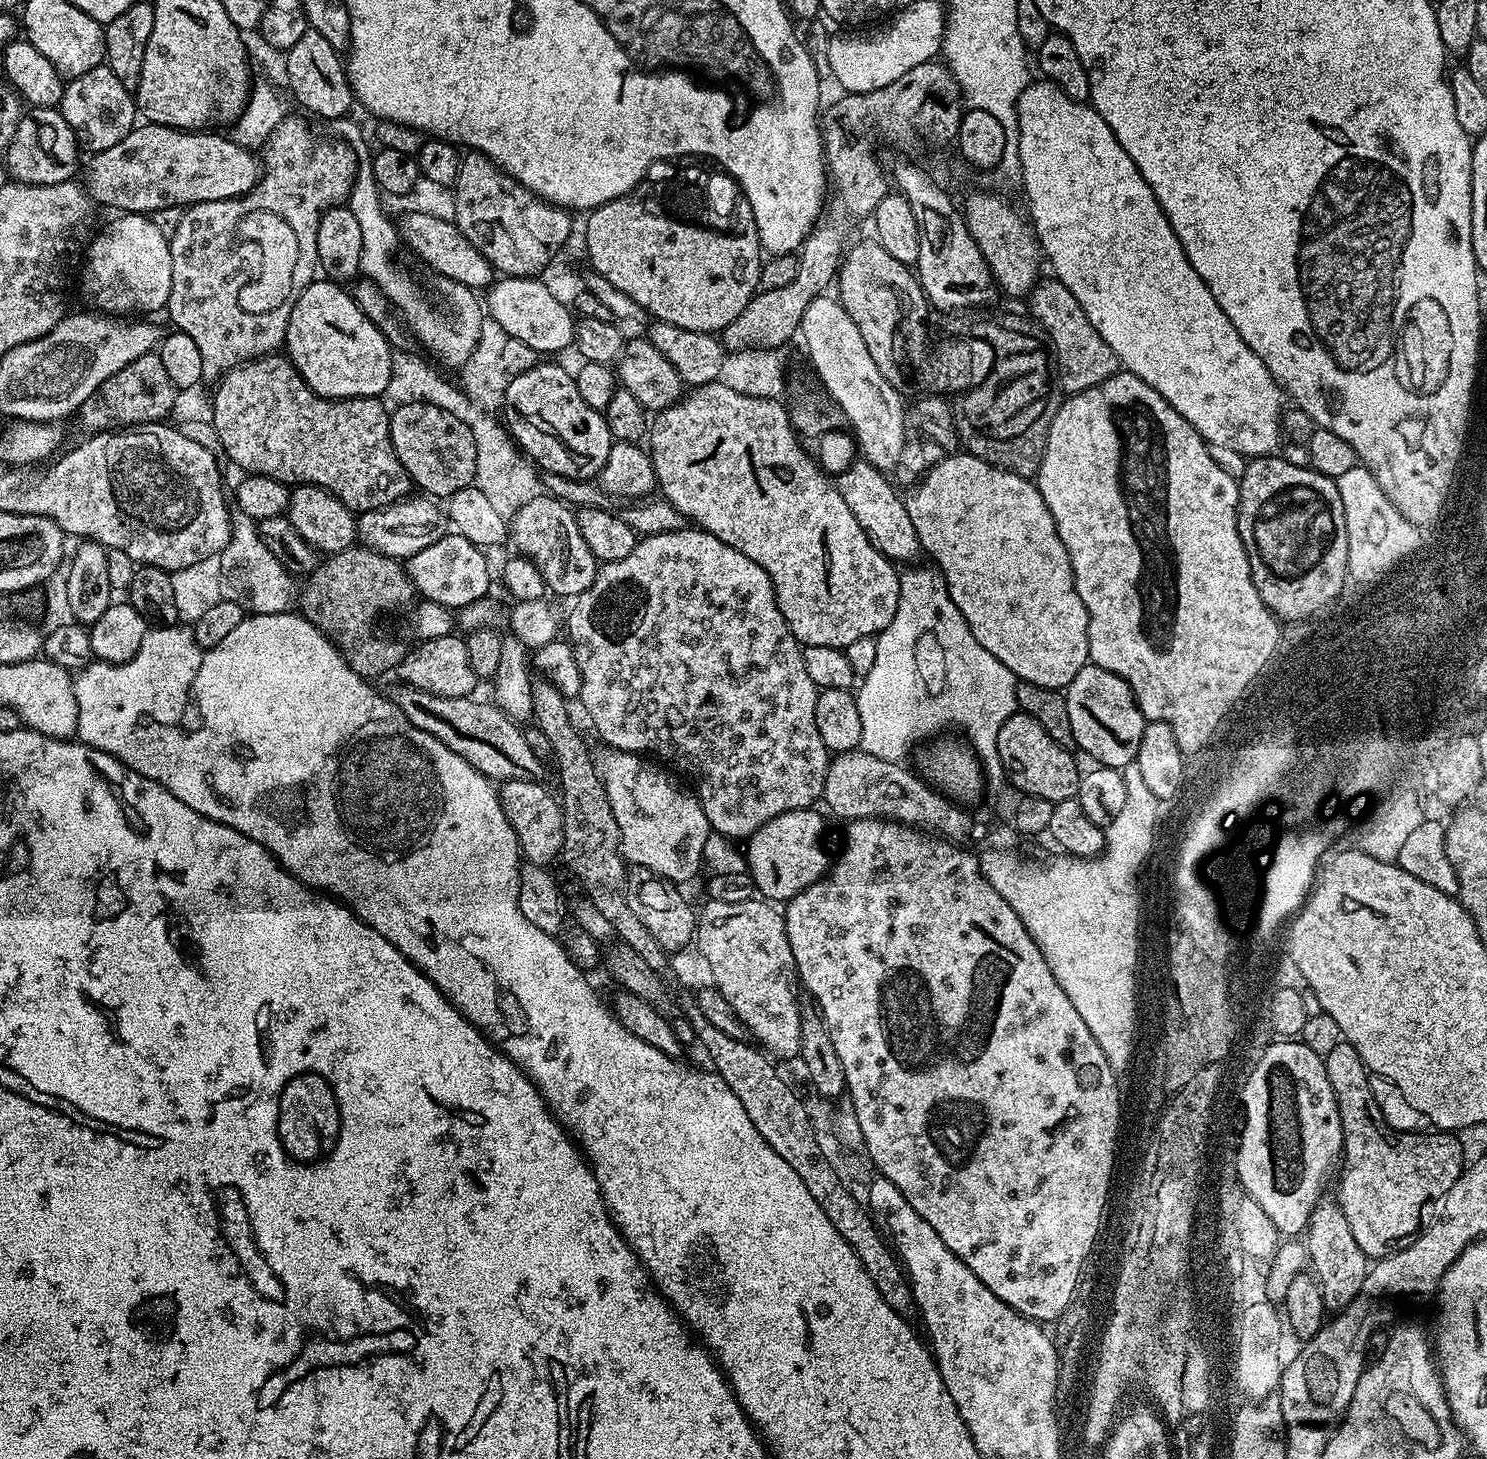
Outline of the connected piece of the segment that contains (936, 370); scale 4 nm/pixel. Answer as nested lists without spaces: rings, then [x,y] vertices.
[[[875,241],[851,245],[841,259],[837,286],[840,304],[846,314],[854,318],[854,326],[858,326],[862,333],[862,342],[866,342],[866,350],[870,350],[874,366],[882,370],[882,378],[894,385],[897,392],[907,393],[908,376],[920,394],[959,393],[969,387],[970,360],[960,353],[958,345],[942,345],[940,360],[934,353],[928,352],[930,305],[921,290],[919,277],[909,265],[890,257]]]

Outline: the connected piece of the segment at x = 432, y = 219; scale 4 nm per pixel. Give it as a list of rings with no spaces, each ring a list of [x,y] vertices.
[[[408,212],[398,220],[399,239],[408,246],[424,263],[429,264],[444,280],[453,280],[473,290],[484,290],[493,283],[492,263],[458,230],[451,219],[443,220],[432,212]]]

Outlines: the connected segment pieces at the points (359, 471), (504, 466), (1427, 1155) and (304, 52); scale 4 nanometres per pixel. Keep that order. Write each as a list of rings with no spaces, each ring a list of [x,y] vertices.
[[[269,354],[260,357],[259,360],[250,360],[247,364],[240,364],[237,368],[231,368],[229,372],[224,373],[220,377],[215,388],[216,393],[211,393],[210,396],[212,408],[211,423],[217,430],[217,436],[221,440],[225,455],[236,462],[246,473],[253,476],[274,478],[278,482],[289,486],[316,484],[318,487],[332,492],[356,514],[369,512],[375,508],[385,508],[385,506],[392,504],[396,500],[405,499],[413,491],[412,479],[406,474],[402,462],[398,462],[398,454],[394,454],[394,446],[390,442],[389,409],[387,407],[384,409],[380,405],[381,401],[379,399],[370,396],[353,396],[350,400],[327,400],[326,397],[319,396],[308,387],[306,381],[302,378],[302,374],[298,374],[298,370],[292,365],[287,355],[284,354]]]
[[[491,318],[483,319],[478,342],[460,372],[462,388],[449,386],[430,365],[419,360],[413,351],[395,351],[391,360],[390,382],[387,383],[384,395],[394,406],[413,404],[416,401],[436,405],[439,409],[450,411],[470,427],[476,448],[475,478],[472,484],[483,492],[498,515],[507,522],[517,515],[526,502],[540,496],[540,483],[543,482],[537,465],[521,454],[505,425],[498,420],[494,422],[494,414],[489,407],[490,404],[497,405],[503,399],[510,379],[509,373],[502,366],[503,347],[508,339],[498,322]]]
[[[1342,1042],[1323,1057],[1344,1127],[1342,1156],[1352,1160],[1340,1180],[1339,1203],[1364,1253],[1370,1258],[1389,1256],[1421,1231],[1420,1211],[1431,1200],[1439,1201],[1458,1182],[1466,1167],[1464,1148],[1451,1132],[1399,1132],[1391,1128],[1372,1093],[1370,1073],[1352,1044]]]
[[[308,30],[302,34],[302,38],[294,43],[294,46],[287,50],[286,70],[288,71],[287,87],[292,88],[292,96],[305,108],[305,113],[313,112],[316,116],[321,116],[325,122],[331,122],[340,117],[347,117],[354,108],[354,97],[352,87],[348,84],[348,73],[346,71],[345,61],[342,59],[341,53],[334,50],[334,46],[330,46],[330,42],[326,42],[326,38],[322,38],[322,34]]]

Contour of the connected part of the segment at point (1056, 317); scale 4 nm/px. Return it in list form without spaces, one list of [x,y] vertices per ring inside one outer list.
[[[1048,278],[1048,281],[1037,283],[1027,297],[1026,303],[1031,319],[1035,320],[1048,337],[1051,355],[1055,357],[1056,377],[1065,393],[1085,392],[1110,378],[1118,370],[1118,361],[1114,350],[1102,342],[1102,334],[1090,326],[1086,310],[1078,306],[1078,298],[1066,290],[1059,280]]]

